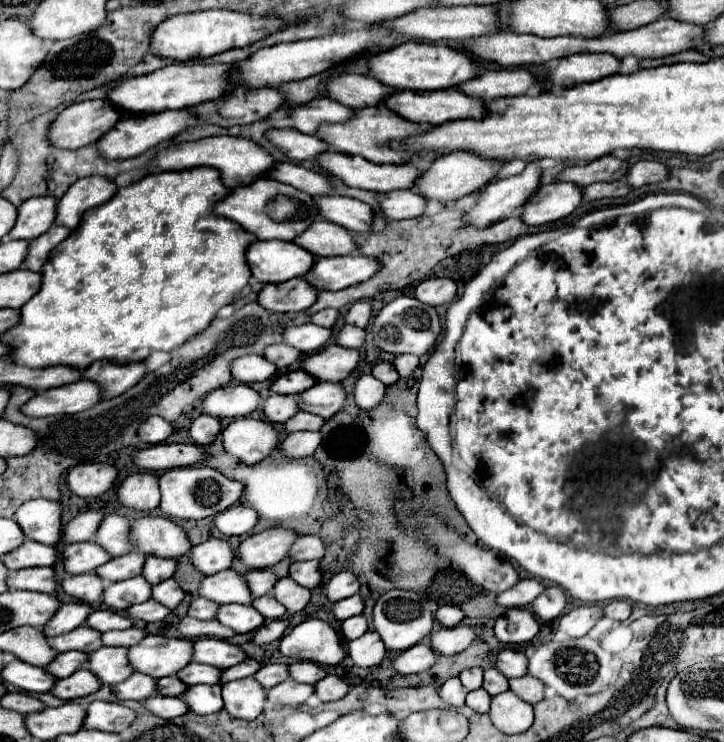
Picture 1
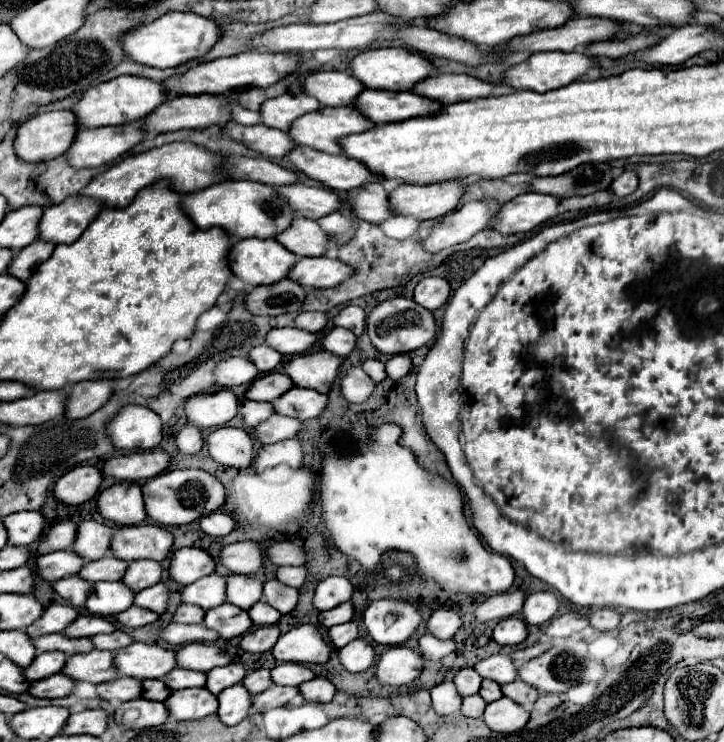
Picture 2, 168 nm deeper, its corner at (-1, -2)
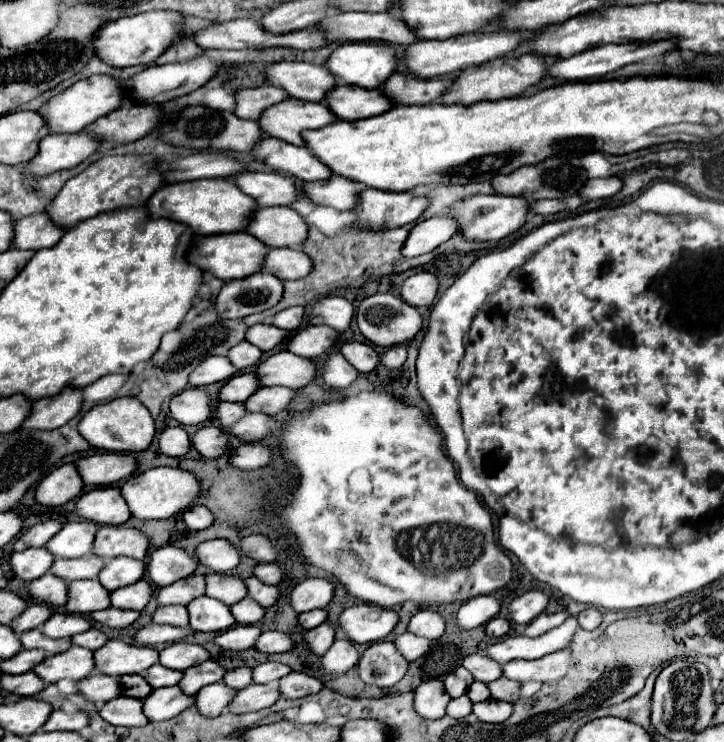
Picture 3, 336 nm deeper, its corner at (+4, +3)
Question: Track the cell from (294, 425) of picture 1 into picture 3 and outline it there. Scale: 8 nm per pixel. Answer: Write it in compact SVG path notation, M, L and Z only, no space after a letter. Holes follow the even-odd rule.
M246 414L240 422L230 426L230 434L246 440L246 442L260 442L266 432L274 428L274 420L268 414Z

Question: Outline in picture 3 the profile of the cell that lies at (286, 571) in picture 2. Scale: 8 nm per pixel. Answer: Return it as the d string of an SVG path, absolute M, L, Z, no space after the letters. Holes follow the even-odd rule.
M258 564L254 568L254 576L260 578L266 584L280 584L282 580L282 570L278 564Z

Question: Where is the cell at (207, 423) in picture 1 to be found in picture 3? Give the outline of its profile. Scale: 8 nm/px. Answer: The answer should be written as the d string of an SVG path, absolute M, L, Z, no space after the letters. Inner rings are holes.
M174 426L174 428L166 428L160 436L160 450L166 456L184 456L190 448L190 436L184 428Z

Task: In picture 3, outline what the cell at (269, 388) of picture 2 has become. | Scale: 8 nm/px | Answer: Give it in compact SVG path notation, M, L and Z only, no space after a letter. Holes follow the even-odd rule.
M254 372L232 376L226 386L220 390L220 400L228 402L246 402L256 390L260 388L260 382L256 380Z

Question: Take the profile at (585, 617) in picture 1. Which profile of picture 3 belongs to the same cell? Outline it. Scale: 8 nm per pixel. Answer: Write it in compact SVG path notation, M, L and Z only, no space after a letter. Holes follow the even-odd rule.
M558 612L558 614L540 614L538 618L534 618L528 626L526 626L526 636L542 636L544 632L560 626L570 614L568 612Z

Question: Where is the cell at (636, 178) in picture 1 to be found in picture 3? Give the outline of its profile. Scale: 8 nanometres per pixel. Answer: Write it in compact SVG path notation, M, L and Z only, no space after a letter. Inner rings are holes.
M608 176L608 178L594 178L584 184L580 190L580 196L584 200L598 200L598 198L610 198L622 190L622 178Z

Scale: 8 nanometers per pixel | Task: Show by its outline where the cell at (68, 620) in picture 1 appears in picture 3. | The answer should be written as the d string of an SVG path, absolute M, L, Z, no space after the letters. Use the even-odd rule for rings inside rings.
M30 604L16 620L12 620L10 628L12 628L16 634L22 634L22 632L26 632L26 630L40 628L50 616L52 616L52 608L48 608L46 604Z

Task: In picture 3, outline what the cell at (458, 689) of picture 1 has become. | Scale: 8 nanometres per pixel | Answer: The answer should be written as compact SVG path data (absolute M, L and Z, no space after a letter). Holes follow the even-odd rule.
M426 680L414 690L414 708L426 720L442 718L450 700L442 680Z

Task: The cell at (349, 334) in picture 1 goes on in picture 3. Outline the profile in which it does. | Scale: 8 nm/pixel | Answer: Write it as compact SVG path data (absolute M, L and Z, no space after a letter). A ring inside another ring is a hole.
M306 326L304 330L296 332L286 348L298 356L304 358L318 358L326 352L330 352L340 338L340 332L332 332L332 328L324 326Z

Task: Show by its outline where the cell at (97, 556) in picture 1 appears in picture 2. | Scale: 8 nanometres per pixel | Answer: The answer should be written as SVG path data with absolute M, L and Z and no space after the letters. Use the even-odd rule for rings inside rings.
M69 549L61 553L47 553L35 559L35 571L45 581L57 581L69 575L77 575L83 565L85 561Z

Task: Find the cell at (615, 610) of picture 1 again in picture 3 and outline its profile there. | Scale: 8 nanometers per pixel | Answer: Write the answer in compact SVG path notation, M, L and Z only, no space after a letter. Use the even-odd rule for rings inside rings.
M588 608L584 612L578 614L578 624L584 628L584 630L594 630L602 624L602 612L598 608Z

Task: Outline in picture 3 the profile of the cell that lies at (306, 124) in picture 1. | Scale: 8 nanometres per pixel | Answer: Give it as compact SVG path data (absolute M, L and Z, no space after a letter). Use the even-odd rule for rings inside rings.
M260 86L260 88L246 88L236 92L236 116L258 120L266 108L272 104L280 104L288 100L288 94L276 86Z

